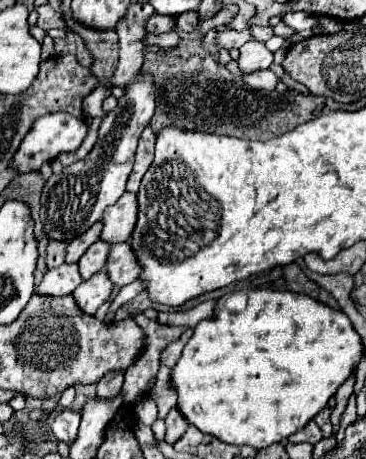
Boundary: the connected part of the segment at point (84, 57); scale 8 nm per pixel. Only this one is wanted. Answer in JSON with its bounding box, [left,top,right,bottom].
[54,31,94,67]

